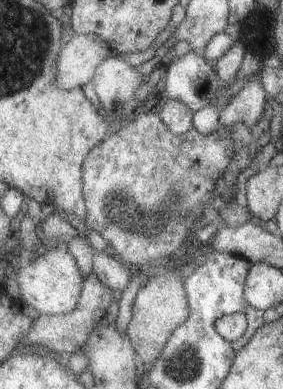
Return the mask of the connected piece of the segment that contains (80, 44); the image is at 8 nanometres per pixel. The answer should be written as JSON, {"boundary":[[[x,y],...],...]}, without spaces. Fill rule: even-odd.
{"boundary":[[[72,35],[65,45],[61,44],[61,51],[59,51],[59,57],[55,63],[55,87],[57,89],[73,89],[90,83],[97,65],[111,54],[111,47],[96,35]]]}

